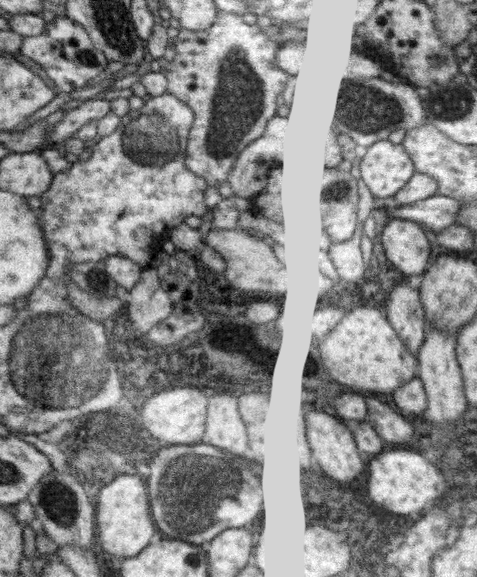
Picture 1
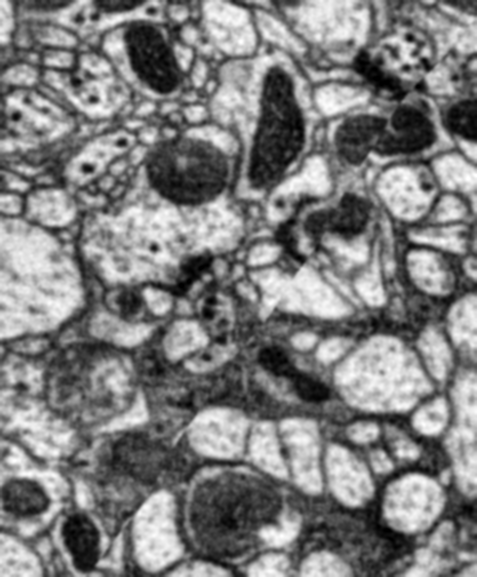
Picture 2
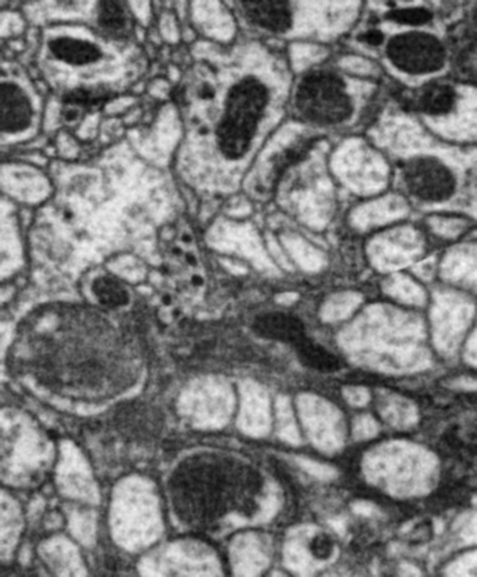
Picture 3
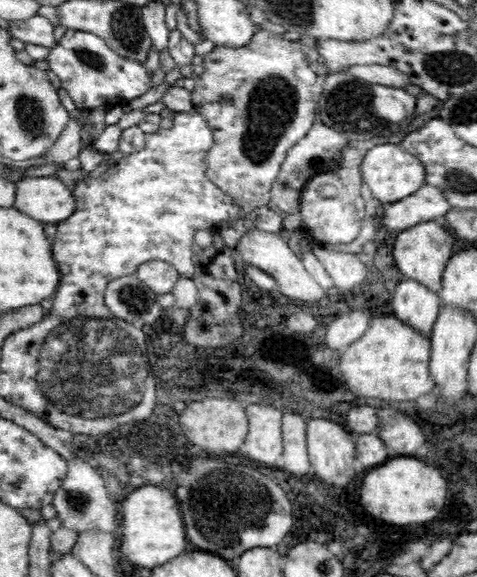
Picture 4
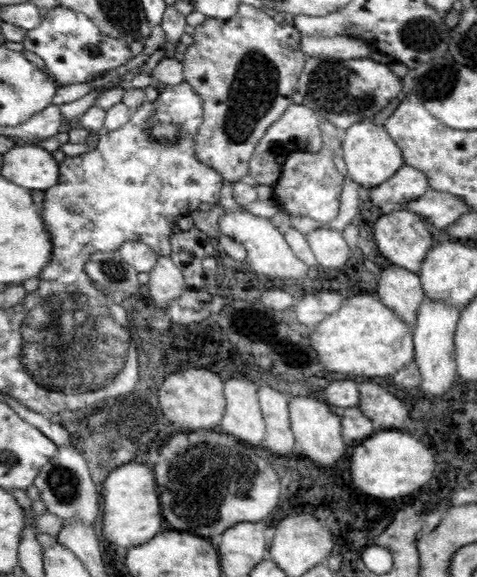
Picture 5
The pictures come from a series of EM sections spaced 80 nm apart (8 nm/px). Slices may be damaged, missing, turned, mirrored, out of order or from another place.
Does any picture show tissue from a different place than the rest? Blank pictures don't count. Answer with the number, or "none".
none

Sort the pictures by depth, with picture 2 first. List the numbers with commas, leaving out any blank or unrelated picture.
2, 1, 5, 4, 3

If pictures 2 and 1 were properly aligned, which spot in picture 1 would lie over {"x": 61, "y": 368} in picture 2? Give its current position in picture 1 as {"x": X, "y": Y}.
{"x": 32, "y": 346}

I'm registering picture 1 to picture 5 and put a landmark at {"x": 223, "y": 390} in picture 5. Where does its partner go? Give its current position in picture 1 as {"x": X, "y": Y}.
{"x": 205, "y": 402}

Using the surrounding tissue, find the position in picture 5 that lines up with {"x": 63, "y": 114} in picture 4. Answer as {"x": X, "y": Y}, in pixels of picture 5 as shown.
{"x": 47, "y": 90}

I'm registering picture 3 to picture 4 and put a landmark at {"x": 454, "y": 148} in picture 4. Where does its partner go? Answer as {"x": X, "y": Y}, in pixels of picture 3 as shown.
{"x": 421, "y": 144}

